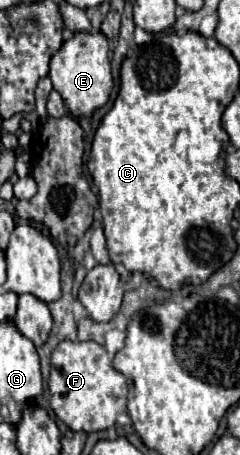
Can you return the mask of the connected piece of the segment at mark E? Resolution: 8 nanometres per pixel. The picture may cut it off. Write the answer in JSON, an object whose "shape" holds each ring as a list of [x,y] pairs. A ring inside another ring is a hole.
{"shape":[[[76,32],[68,38],[60,50],[50,60],[50,80],[54,90],[60,92],[66,108],[74,118],[90,116],[96,108],[108,102],[112,90],[112,74],[110,74],[110,48],[108,38],[102,32]]]}

